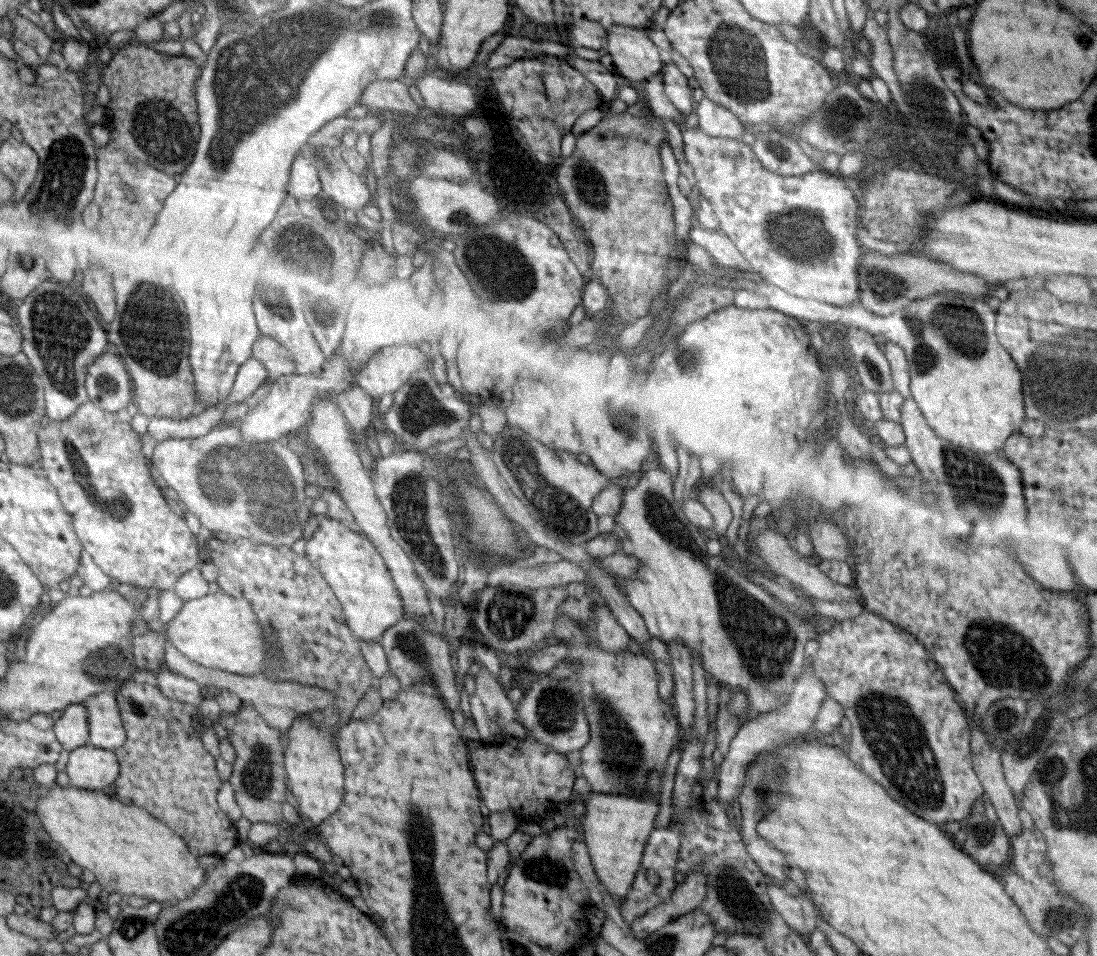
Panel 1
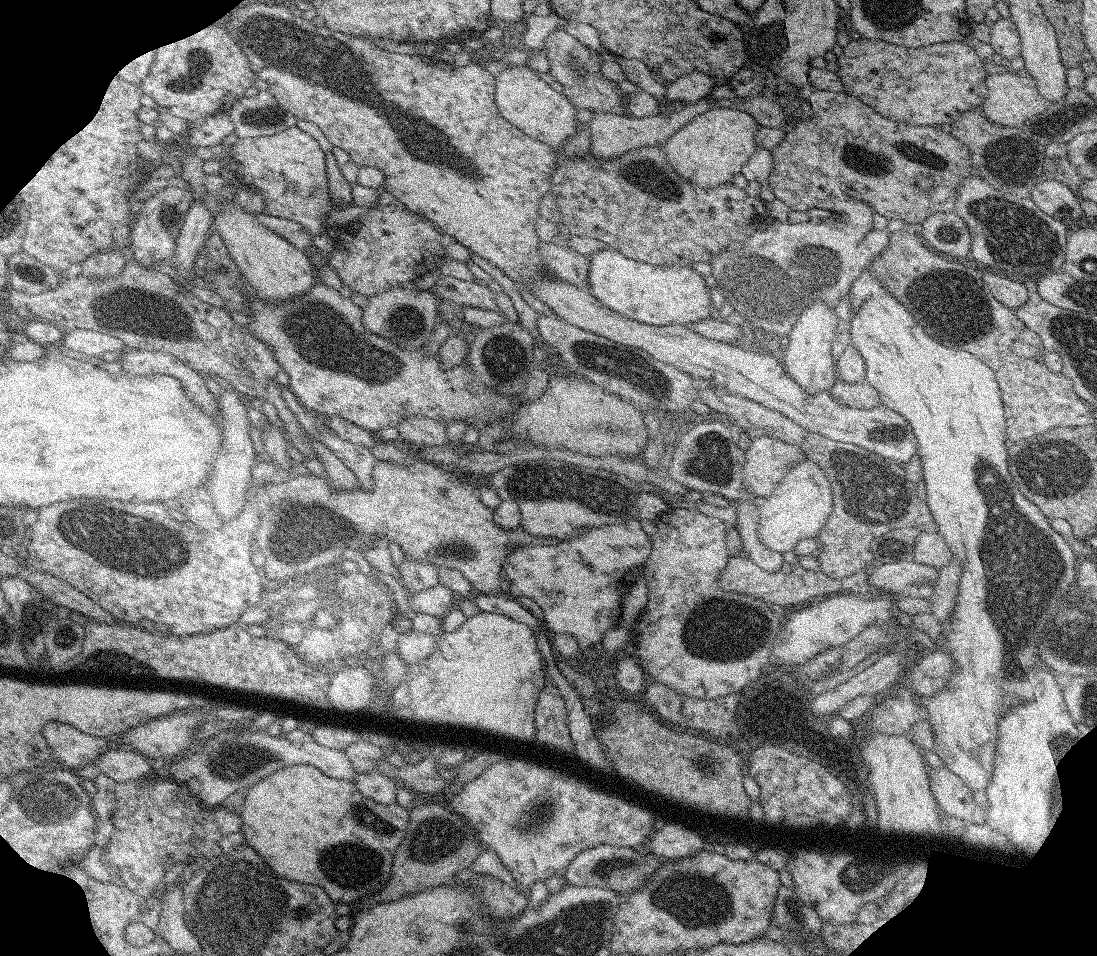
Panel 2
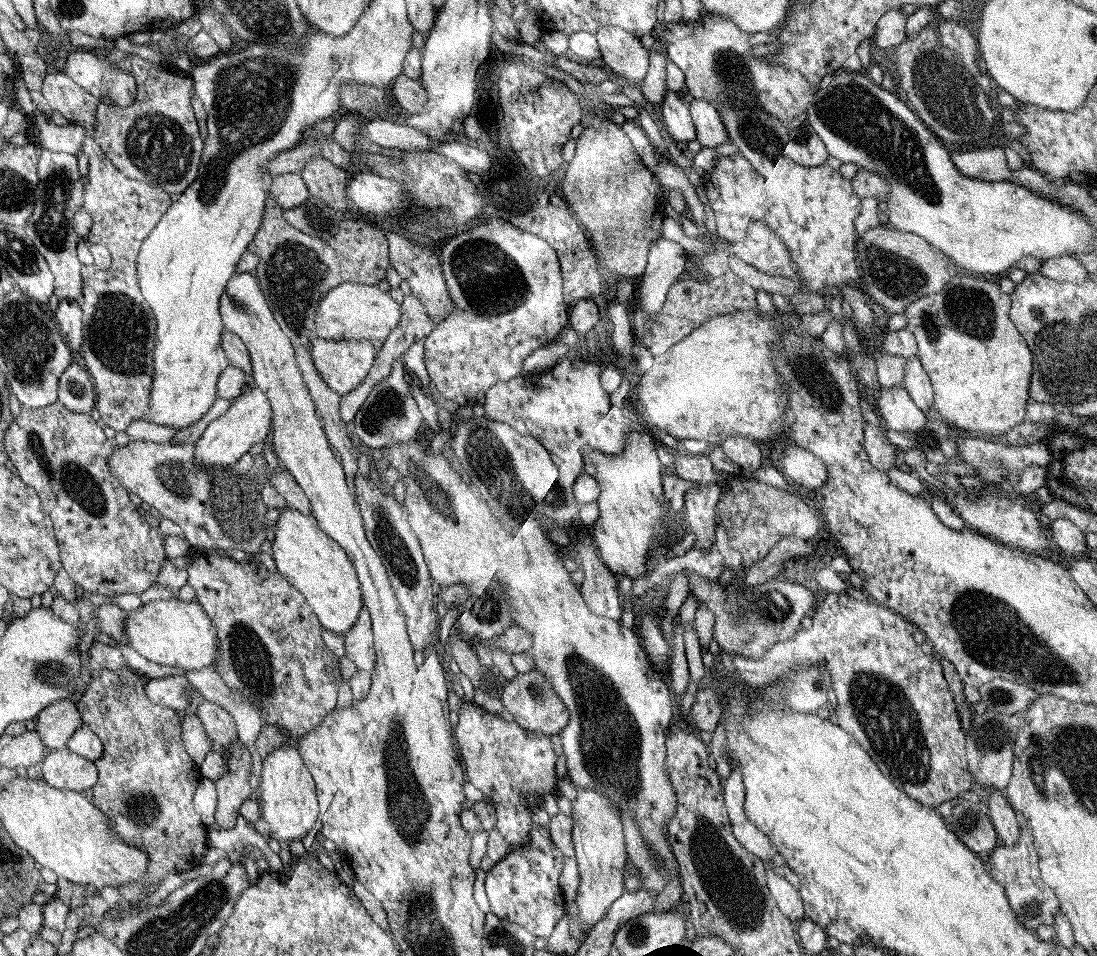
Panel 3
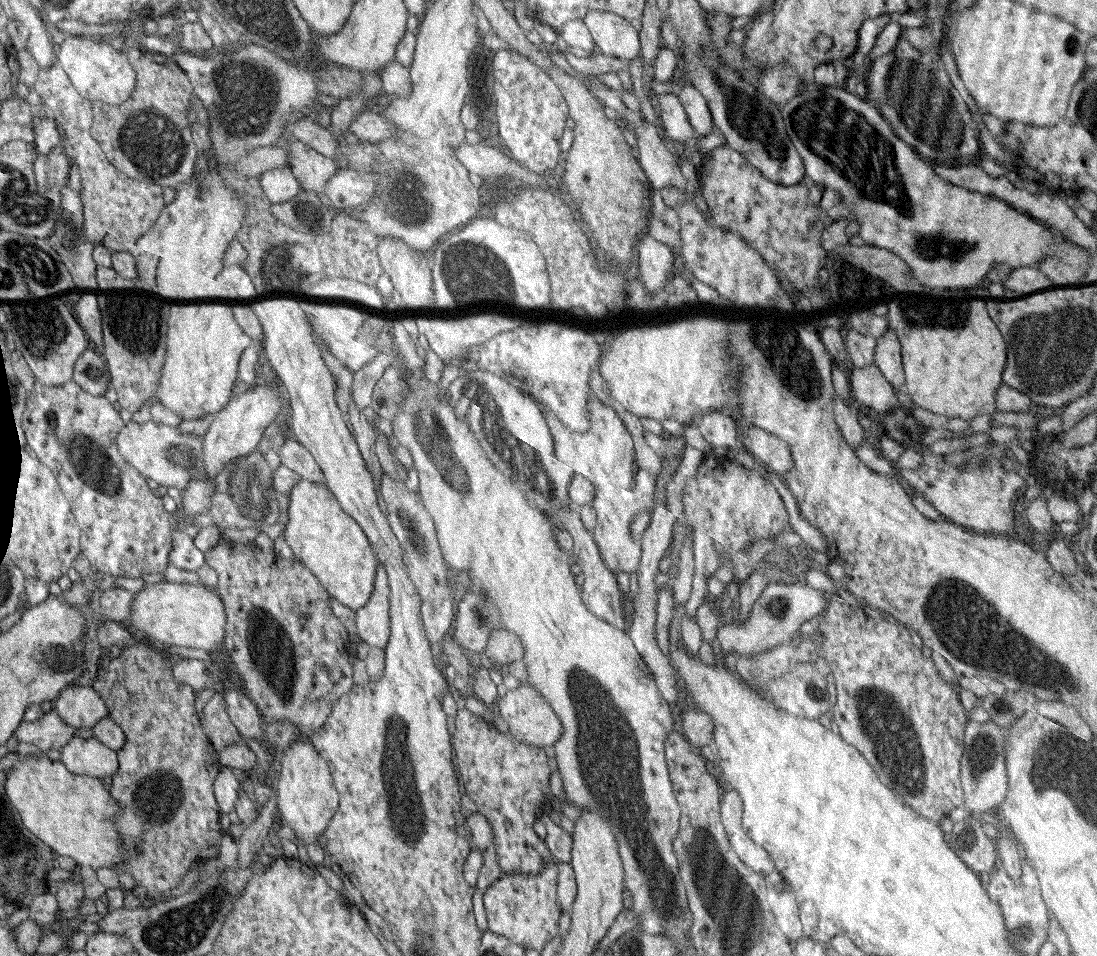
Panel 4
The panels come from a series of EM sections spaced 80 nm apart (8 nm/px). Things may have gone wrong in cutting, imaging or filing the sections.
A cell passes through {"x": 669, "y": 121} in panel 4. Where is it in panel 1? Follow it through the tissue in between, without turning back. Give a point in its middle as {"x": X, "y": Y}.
{"x": 676, "y": 86}

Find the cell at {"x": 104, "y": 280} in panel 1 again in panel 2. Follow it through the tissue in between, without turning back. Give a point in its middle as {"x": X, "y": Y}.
{"x": 1013, "y": 295}

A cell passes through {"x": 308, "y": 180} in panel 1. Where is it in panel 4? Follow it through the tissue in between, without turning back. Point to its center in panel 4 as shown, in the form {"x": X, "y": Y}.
{"x": 281, "y": 186}

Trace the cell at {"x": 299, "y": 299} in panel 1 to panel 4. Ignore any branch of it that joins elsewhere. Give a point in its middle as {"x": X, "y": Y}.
{"x": 389, "y": 745}

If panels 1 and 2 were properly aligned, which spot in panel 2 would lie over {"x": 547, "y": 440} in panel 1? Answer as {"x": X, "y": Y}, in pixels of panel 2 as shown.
{"x": 587, "y": 528}

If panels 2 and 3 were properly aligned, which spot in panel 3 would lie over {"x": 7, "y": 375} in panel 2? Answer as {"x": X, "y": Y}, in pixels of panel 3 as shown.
{"x": 871, "y": 928}

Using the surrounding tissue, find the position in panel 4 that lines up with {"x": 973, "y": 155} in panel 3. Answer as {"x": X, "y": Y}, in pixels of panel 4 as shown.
{"x": 952, "y": 167}

